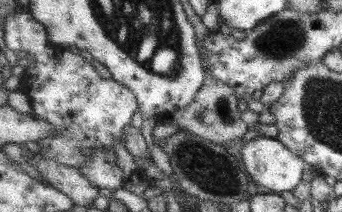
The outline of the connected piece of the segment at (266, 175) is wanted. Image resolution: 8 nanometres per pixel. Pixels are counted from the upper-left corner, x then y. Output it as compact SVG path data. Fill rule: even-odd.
M259 136L251 139L245 143L241 152L244 169L249 176L258 184L267 187L274 193L293 192L301 184L301 180L303 180L306 172L312 174L313 171L321 176L321 172L317 168L307 164L278 138Z

